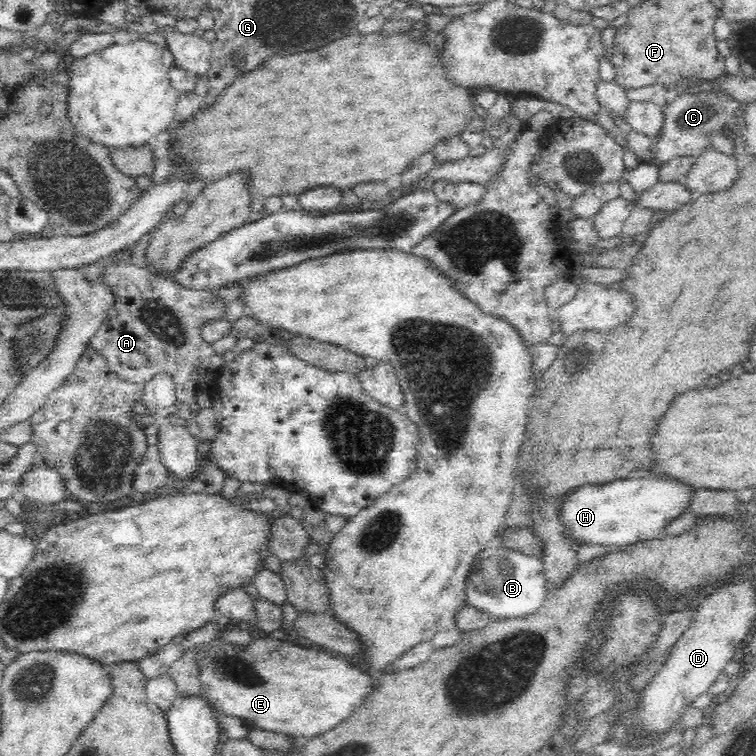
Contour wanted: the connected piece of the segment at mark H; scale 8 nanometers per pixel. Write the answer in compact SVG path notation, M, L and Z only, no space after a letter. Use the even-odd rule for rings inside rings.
M648 474L646 478L616 480L606 486L584 486L572 494L564 508L560 506L557 510L565 524L564 535L582 539L584 544L609 547L614 552L628 550L632 545L646 540L654 540L662 530L666 530L668 524L690 510L695 496L696 488L686 482L670 476Z

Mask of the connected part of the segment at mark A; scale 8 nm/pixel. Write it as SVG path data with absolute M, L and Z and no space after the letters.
M108 265L101 274L117 294L115 310L118 316L104 322L102 329L90 341L89 346L102 352L112 370L118 372L120 377L128 379L128 381L146 384L156 374L162 374L162 372L174 375L176 400L181 402L180 407L189 408L196 402L196 396L202 392L212 377L209 366L212 357L215 356L215 348L212 347L211 342L203 338L203 329L226 318L226 310L228 310L226 300L222 296L214 296L214 289L186 288L166 276L152 273L152 270L146 266Z

